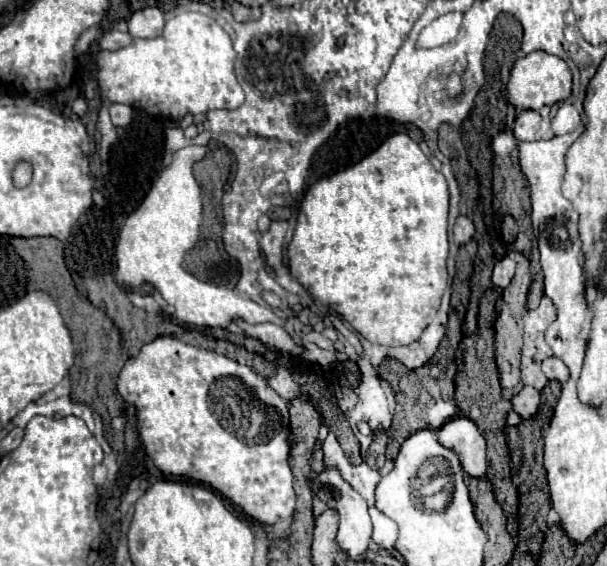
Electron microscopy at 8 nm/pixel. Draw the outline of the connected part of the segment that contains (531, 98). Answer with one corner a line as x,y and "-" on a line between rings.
523,39
521,50
517,55
517,62
511,68
511,80
507,84
507,102
513,104
517,110
541,110
541,106
553,106
565,98
571,96
571,70
565,64
565,60
561,60
559,56
547,54
547,52
531,52
525,54
523,52

